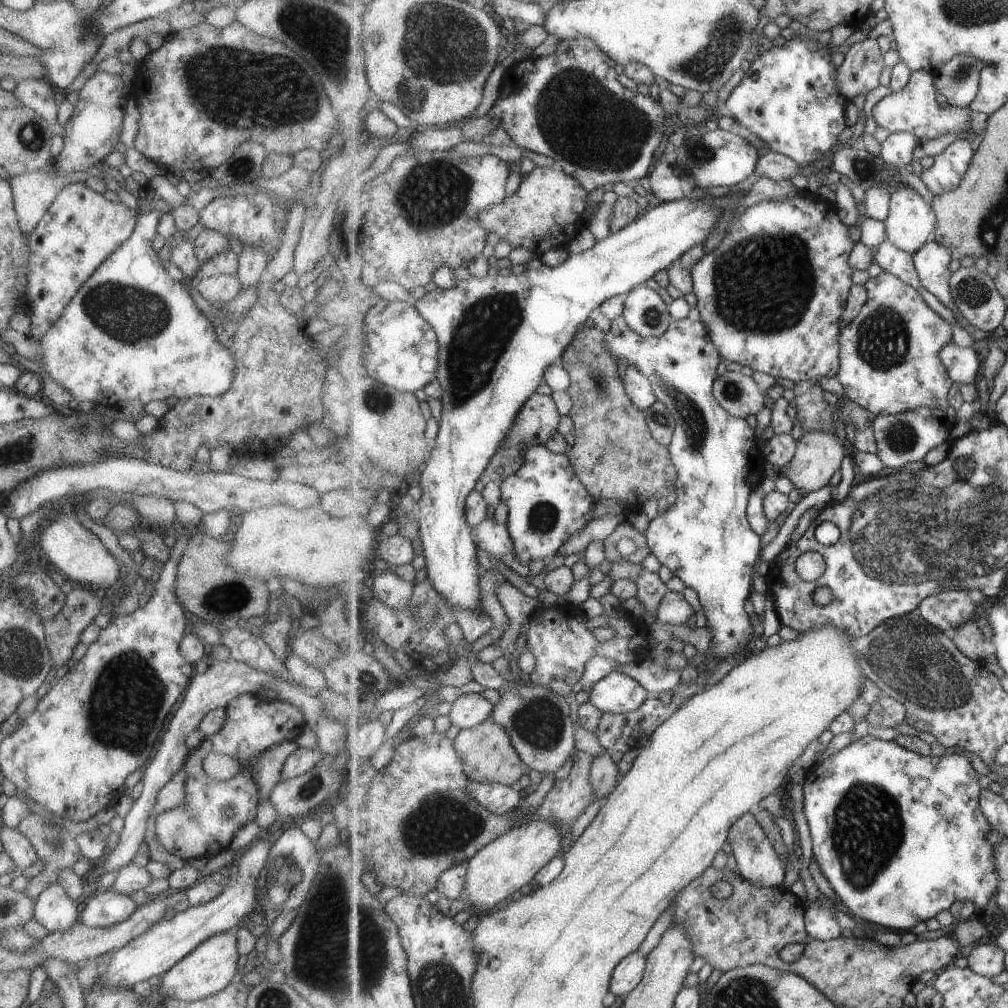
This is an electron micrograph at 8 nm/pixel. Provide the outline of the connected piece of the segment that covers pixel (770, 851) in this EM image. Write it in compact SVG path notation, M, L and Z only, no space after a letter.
M754 811L747 812L736 821L731 830L730 842L735 848L734 854L738 860L740 874L744 879L761 887L782 887L787 879L787 866Z

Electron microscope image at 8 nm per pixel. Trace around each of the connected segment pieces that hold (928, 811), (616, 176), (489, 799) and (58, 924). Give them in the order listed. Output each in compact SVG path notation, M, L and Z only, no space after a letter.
M872 733L857 737L853 743L828 757L823 763L816 763L806 772L804 812L812 834L814 858L818 859L826 876L851 914L866 919L868 922L892 928L892 930L913 930L914 926L918 926L920 922L928 923L940 912L950 910L958 900L971 900L978 908L989 910L988 904L994 902L995 896L999 893L1001 874L997 867L997 850L988 842L988 834L994 828L982 808L981 796L984 789L980 784L980 778L982 775L974 768L968 756L955 753L942 757L932 754L923 756L900 746L894 740L879 739Z
M593 38L563 40L556 54L547 57L532 55L506 70L500 95L488 116L491 117L492 124L507 130L521 147L550 156L568 174L580 180L588 190L596 190L604 184L626 183L629 180L646 183L648 174L652 172L654 158L658 152L662 152L667 137L674 133L674 128L662 131L666 118L670 120L670 125L681 118L681 125L687 129L687 118L690 118L694 122L699 122L701 128L705 124L704 118L710 112L719 116L726 114L727 110L726 108L722 110L718 106L710 110L704 106L704 102L698 106L685 102L681 116L670 119L663 104L661 107L658 106L654 98L626 88L618 80L618 63Z
M470 781L469 791L472 797L499 815L508 815L516 811L521 806L522 798L526 796L526 793L519 791L516 786L502 783Z
M56 882L49 884L39 895L35 902L35 913L33 918L42 923L46 930L50 933L56 931L66 930L69 926L72 926L78 919L78 904L74 899L71 899L64 887Z

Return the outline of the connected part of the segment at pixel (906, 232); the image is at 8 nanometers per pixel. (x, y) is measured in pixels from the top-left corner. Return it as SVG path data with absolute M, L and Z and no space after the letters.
M902 187L891 196L891 213L887 220L889 240L898 248L915 254L928 242L936 240L938 217L918 190Z

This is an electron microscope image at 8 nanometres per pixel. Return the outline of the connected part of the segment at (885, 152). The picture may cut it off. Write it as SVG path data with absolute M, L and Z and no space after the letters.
M898 131L891 133L882 144L882 155L890 166L904 169L914 162L914 150L918 148L921 138L916 133Z

